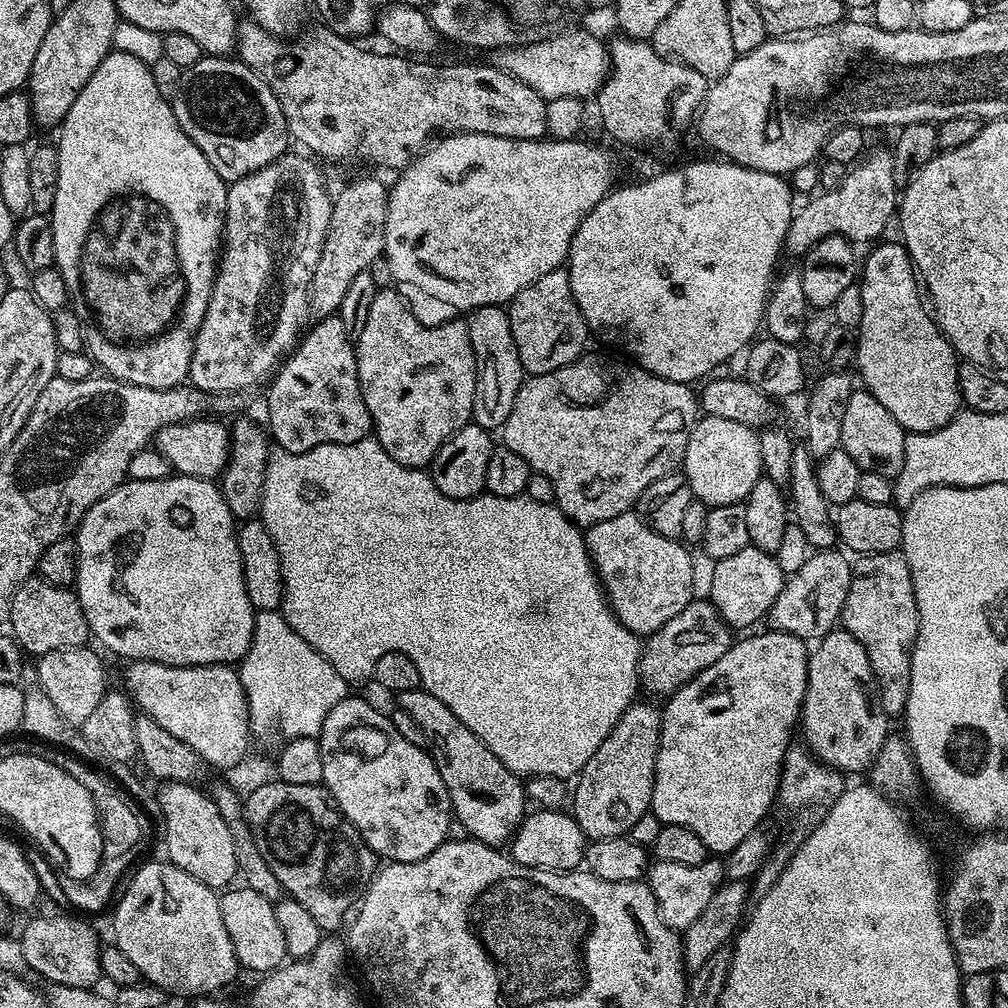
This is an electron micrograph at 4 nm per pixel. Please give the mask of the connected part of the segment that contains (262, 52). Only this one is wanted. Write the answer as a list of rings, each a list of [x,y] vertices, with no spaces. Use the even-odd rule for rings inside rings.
[[[244,18],[241,19],[236,26],[235,51],[238,53],[239,59],[243,60],[244,65],[246,65],[246,67],[250,70],[254,70],[254,74],[258,74],[258,78],[262,78],[262,82],[266,82],[266,86],[270,86],[270,90],[274,94],[274,98],[278,98],[278,106],[282,106],[282,114],[286,118],[286,126],[288,127],[289,137],[291,137],[291,139],[295,141],[295,143],[297,140],[297,142],[300,143],[302,147],[309,148],[309,150],[312,151],[314,155],[321,156],[321,158],[324,160],[365,160],[366,163],[377,164],[377,166],[380,168],[396,168],[395,170],[403,170],[407,168],[408,165],[411,164],[417,156],[420,155],[422,149],[429,143],[428,136],[433,135],[432,137],[435,137],[437,134],[481,132],[482,134],[486,134],[487,136],[501,136],[502,138],[510,138],[511,140],[538,140],[541,139],[541,137],[543,137],[548,131],[548,127],[546,126],[546,101],[544,97],[539,96],[534,90],[530,90],[530,86],[526,86],[520,81],[520,79],[517,78],[517,76],[511,76],[510,73],[504,71],[504,69],[499,66],[493,66],[493,68],[491,68],[491,66],[488,64],[419,64],[419,62],[416,61],[419,59],[405,58],[400,54],[392,54],[396,56],[383,56],[383,54],[380,52],[367,52],[366,49],[359,48],[359,46],[356,45],[359,43],[353,42],[351,39],[349,39],[349,37],[339,36],[338,33],[332,32],[330,29],[323,26],[317,26],[317,28],[313,30],[313,32],[307,32],[308,31],[305,31],[299,38],[281,38],[278,36],[271,36],[266,30],[262,30],[260,27],[258,27],[257,24],[250,18]]]

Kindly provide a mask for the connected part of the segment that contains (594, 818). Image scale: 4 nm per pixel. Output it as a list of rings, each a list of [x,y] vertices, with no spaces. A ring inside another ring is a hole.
[[[640,703],[631,704],[622,718],[618,718],[602,746],[594,750],[590,762],[586,762],[575,781],[576,793],[570,796],[570,814],[578,826],[582,826],[589,841],[628,836],[634,822],[638,822],[638,818],[652,807],[662,712],[652,704]]]

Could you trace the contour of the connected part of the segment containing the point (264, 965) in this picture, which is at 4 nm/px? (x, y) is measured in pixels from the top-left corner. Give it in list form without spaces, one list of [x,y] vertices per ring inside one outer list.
[[[247,886],[236,887],[229,887],[220,896],[220,909],[226,934],[230,934],[230,942],[234,942],[237,965],[259,974],[274,972],[289,959],[286,938],[282,938],[282,926],[278,926],[275,903],[258,894],[257,890]]]

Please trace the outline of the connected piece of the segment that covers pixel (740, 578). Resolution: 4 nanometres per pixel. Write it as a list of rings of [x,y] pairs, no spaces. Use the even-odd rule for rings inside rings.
[[[751,546],[738,550],[738,554],[730,554],[730,558],[715,561],[711,567],[712,585],[707,595],[725,624],[733,630],[763,621],[774,606],[786,579],[786,573],[778,566],[773,553]]]

